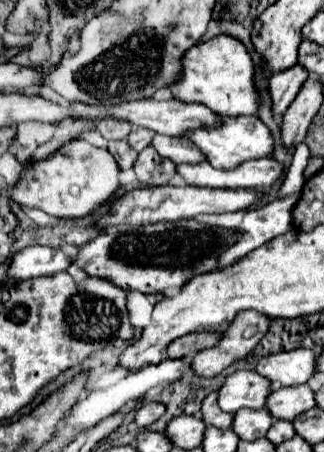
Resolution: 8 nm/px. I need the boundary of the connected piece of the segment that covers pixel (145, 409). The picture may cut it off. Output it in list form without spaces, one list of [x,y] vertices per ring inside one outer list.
[[[149,402],[149,404],[143,404],[137,414],[135,414],[135,424],[139,428],[147,428],[151,426],[159,416],[165,414],[165,406],[161,402]]]

